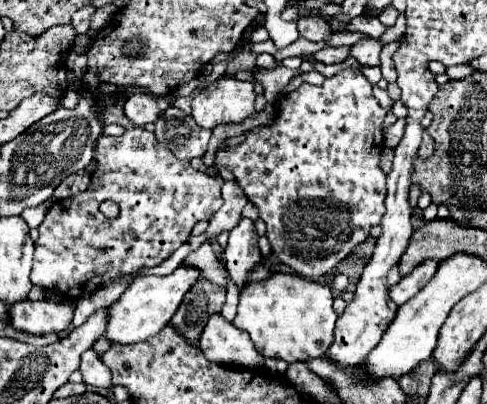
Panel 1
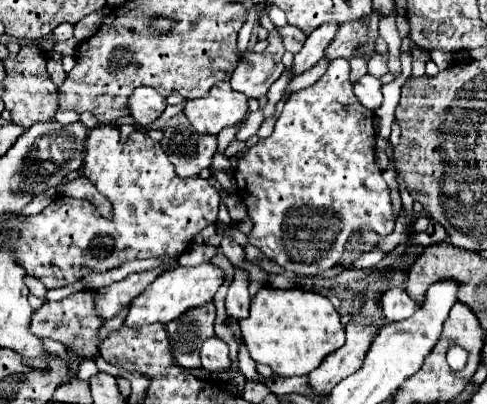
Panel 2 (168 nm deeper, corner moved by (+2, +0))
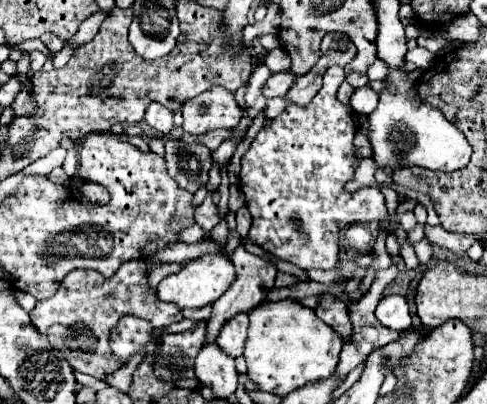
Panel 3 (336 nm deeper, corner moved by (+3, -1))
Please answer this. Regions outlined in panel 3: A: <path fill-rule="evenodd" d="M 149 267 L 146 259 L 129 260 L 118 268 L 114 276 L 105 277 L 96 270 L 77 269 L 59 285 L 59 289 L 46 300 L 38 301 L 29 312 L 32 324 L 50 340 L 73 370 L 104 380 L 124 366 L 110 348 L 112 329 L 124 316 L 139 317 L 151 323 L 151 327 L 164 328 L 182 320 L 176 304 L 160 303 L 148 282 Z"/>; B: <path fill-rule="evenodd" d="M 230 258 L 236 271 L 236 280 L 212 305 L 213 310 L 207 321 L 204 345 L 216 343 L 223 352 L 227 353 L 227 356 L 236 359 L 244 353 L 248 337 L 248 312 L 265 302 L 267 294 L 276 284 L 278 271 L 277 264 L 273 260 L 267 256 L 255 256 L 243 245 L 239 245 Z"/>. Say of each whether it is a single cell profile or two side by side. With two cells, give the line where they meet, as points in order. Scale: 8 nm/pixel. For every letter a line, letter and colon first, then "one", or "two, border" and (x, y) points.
A: one
B: two, border (247, 313), (242, 311), (229, 319), (219, 330), (216, 342)

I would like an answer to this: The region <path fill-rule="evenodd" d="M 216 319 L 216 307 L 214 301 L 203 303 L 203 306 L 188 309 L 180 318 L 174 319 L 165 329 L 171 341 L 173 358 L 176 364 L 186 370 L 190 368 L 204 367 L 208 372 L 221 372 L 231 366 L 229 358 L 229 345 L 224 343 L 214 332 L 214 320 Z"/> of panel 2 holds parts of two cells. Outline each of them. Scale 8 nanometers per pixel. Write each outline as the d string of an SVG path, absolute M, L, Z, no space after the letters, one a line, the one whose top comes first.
M211 300L203 306L188 309L180 318L165 325L176 364L186 370L201 367L200 348L205 339L215 335L215 319L216 307Z
M216 335L205 339L200 348L201 367L210 373L227 370L231 366L228 346Z

